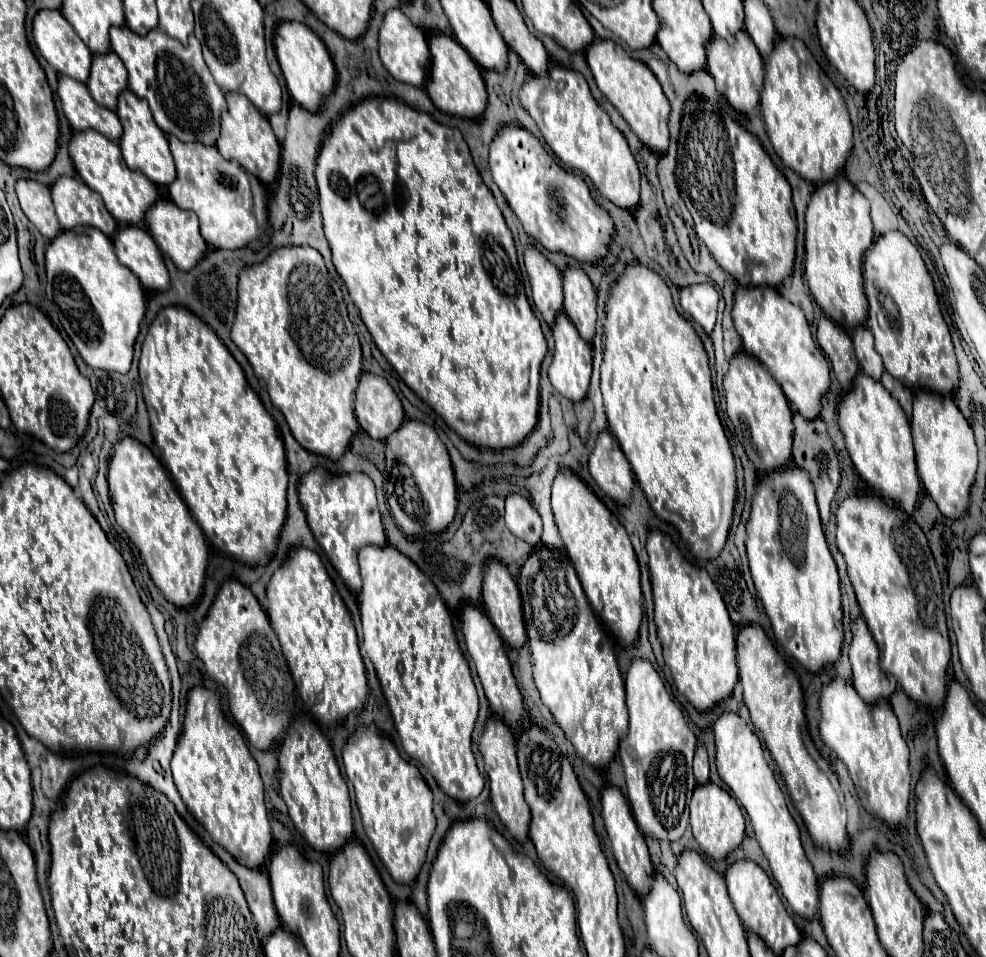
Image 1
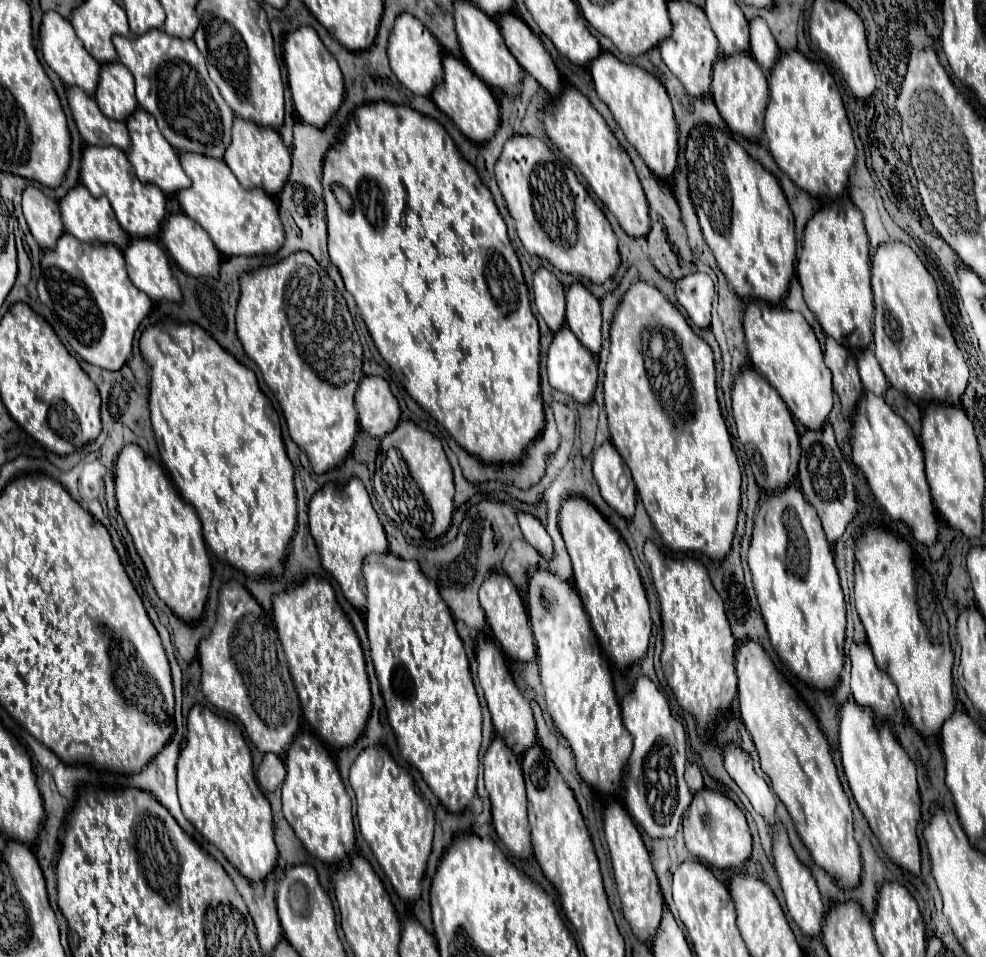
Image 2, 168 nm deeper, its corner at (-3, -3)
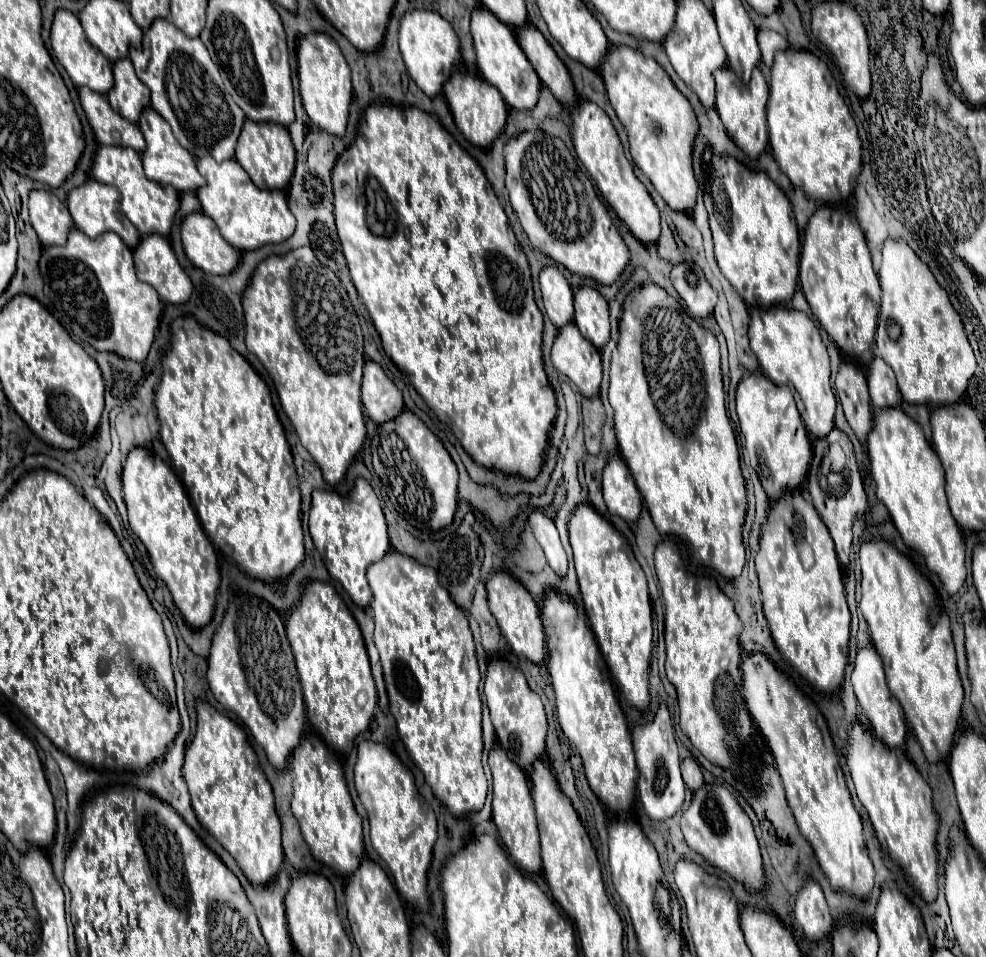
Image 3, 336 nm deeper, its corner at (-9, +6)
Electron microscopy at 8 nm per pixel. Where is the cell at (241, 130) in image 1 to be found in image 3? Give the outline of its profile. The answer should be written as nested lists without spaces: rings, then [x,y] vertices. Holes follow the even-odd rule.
[[[247,119],[235,149],[235,159],[259,189],[285,189],[295,169],[295,147],[285,127],[269,121],[255,123]]]

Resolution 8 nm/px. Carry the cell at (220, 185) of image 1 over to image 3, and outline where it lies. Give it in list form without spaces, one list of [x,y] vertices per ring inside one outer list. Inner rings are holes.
[[[201,157],[197,159],[197,169],[207,181],[207,185],[195,191],[201,203],[201,211],[217,223],[229,245],[241,251],[253,251],[269,243],[281,243],[293,235],[295,217],[287,207],[287,197],[283,191],[257,189],[235,159],[217,163],[213,157]]]

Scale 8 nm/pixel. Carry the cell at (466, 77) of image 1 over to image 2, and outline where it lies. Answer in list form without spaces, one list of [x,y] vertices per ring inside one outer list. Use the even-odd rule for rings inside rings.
[[[451,54],[443,56],[443,70],[445,70],[445,80],[441,86],[437,86],[431,92],[433,102],[439,106],[441,112],[445,112],[457,124],[457,128],[463,132],[467,140],[477,144],[491,140],[491,136],[499,126],[499,104],[491,88]]]

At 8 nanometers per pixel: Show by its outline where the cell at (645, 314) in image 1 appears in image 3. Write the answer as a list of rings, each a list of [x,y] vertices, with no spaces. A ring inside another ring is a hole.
[[[655,283],[635,287],[623,303],[619,343],[611,359],[609,403],[615,411],[615,433],[621,457],[631,469],[657,531],[687,541],[693,549],[695,561],[713,567],[725,579],[739,577],[745,565],[741,527],[747,513],[747,493],[741,475],[737,439],[725,411],[719,343]]]

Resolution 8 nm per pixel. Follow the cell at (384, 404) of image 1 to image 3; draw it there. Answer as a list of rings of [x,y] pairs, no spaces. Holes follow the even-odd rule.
[[[367,361],[363,367],[361,399],[367,411],[367,417],[371,417],[379,425],[395,419],[403,411],[401,391],[385,375],[383,367],[375,361]]]

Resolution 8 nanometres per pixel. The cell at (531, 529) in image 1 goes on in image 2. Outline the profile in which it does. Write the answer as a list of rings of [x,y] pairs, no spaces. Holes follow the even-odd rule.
[[[519,512],[517,518],[519,518],[519,526],[521,526],[521,532],[523,532],[525,540],[527,540],[545,560],[551,560],[551,558],[555,556],[555,550],[553,550],[553,542],[551,542],[551,538],[549,538],[547,530],[543,528],[543,524],[541,524],[537,518],[533,518],[531,514],[523,514],[523,512]]]

